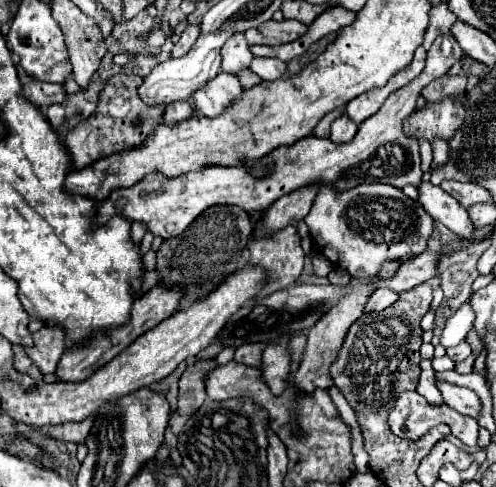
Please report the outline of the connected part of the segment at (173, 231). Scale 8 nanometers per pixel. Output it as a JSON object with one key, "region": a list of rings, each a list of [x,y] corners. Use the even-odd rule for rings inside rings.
{"region":[[[450,33],[440,35],[428,50],[426,68],[422,70],[422,74],[408,86],[392,92],[386,98],[384,106],[358,126],[356,138],[352,138],[352,142],[336,144],[328,138],[308,136],[292,146],[280,146],[260,160],[260,166],[272,166],[272,172],[264,178],[254,178],[246,168],[220,166],[210,166],[198,172],[184,174],[180,178],[164,178],[160,174],[152,174],[128,190],[114,190],[98,206],[92,228],[104,226],[112,216],[122,216],[130,222],[144,222],[148,232],[170,240],[182,234],[202,210],[214,204],[234,204],[244,208],[246,212],[262,212],[280,196],[308,184],[332,186],[336,190],[350,190],[364,182],[384,182],[396,188],[402,188],[406,184],[418,186],[422,180],[418,142],[416,138],[408,138],[408,134],[404,134],[404,122],[416,110],[416,100],[422,88],[432,80],[444,76],[462,58],[462,54],[462,48]]]}

